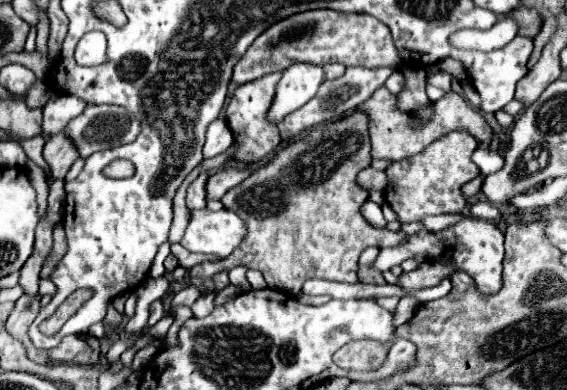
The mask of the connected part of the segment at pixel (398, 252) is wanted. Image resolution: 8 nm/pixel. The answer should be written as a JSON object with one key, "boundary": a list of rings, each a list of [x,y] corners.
{"boundary":[[[464,218],[456,226],[444,232],[420,232],[410,236],[400,248],[380,248],[380,254],[372,262],[376,270],[390,270],[392,266],[416,256],[426,254],[432,260],[452,260],[460,270],[468,272],[482,296],[492,296],[502,288],[502,258],[504,258],[504,234],[492,222],[480,218]]]}

